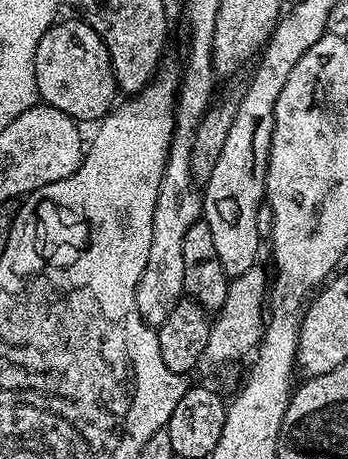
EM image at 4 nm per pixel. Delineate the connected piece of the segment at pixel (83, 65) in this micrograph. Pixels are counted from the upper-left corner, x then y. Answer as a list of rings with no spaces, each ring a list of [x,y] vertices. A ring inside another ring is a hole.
[[[81,19],[61,21],[51,25],[36,47],[34,70],[38,96],[45,104],[56,107],[56,111],[64,111],[79,123],[85,123],[85,121],[97,123],[111,112],[113,105],[110,104],[114,101],[114,93],[116,94],[114,69],[110,66],[110,56],[105,43],[102,42],[102,37],[91,25]]]

